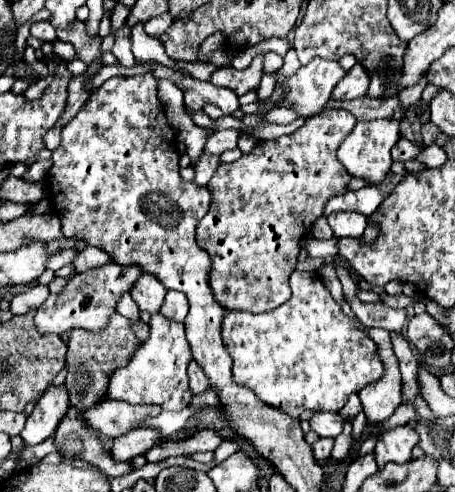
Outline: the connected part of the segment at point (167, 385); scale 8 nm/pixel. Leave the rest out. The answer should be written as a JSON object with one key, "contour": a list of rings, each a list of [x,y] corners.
{"contour":[[[151,314],[149,336],[137,346],[129,362],[117,368],[107,382],[107,396],[113,400],[123,400],[131,406],[159,406],[161,410],[179,412],[185,410],[193,398],[189,388],[187,364],[191,360],[191,348],[185,338],[183,322],[175,322],[167,316]]]}

